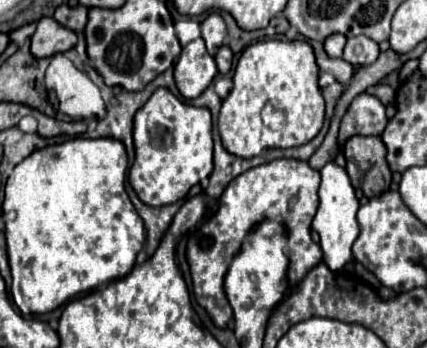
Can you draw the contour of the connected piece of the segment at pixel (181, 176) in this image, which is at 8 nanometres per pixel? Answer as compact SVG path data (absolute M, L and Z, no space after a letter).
M157 88L147 104L135 114L133 126L135 162L129 170L129 184L149 206L173 204L187 196L191 186L213 172L211 112L179 100L167 88Z

